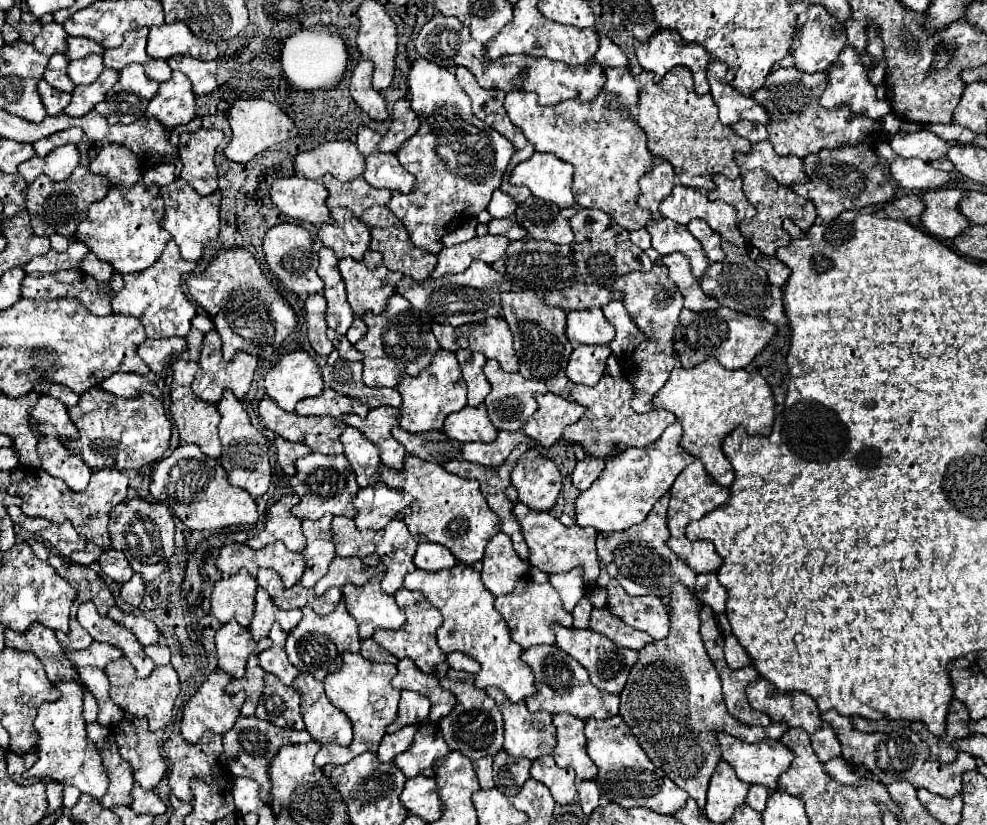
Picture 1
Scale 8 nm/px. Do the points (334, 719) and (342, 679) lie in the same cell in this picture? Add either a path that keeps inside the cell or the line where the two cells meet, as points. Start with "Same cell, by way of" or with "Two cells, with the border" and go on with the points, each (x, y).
Two cells, with the border (353, 740), (354, 732), (351, 720), (349, 720), (349, 717), (344, 712), (333, 706), (333, 703), (325, 694), (323, 683)

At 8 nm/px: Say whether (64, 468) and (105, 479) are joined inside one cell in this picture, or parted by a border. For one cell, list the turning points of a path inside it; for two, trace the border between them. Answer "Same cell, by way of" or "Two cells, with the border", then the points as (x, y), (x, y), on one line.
Two cells, with the border (40, 467), (43, 467), (52, 477), (60, 478), (60, 481), (67, 484), (68, 489), (75, 492), (82, 492), (87, 488), (92, 471)

